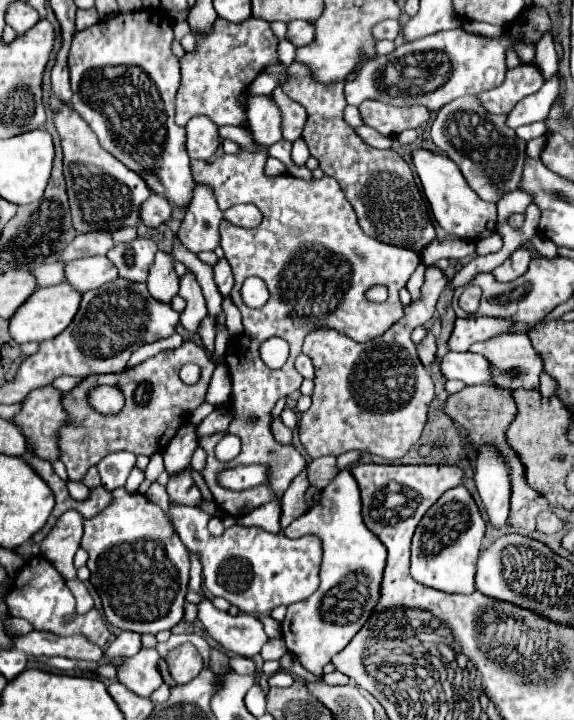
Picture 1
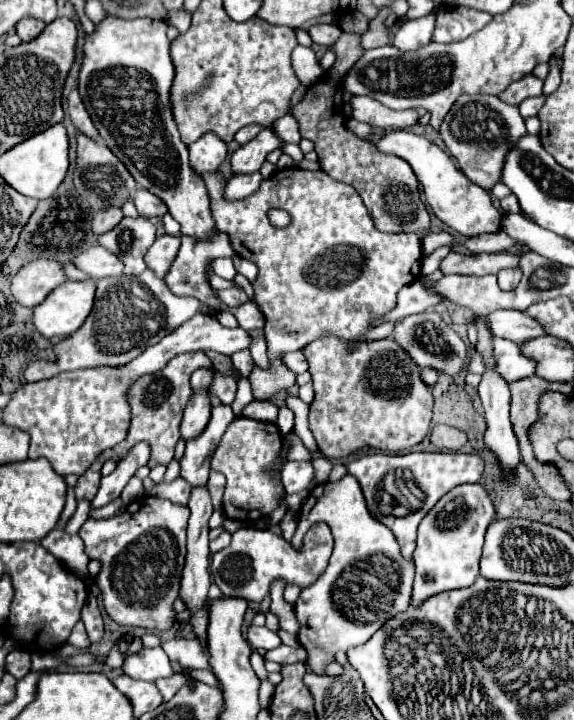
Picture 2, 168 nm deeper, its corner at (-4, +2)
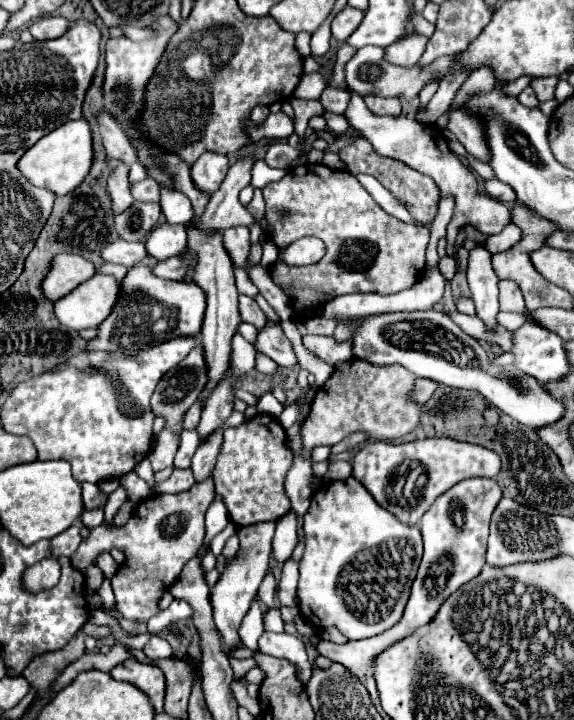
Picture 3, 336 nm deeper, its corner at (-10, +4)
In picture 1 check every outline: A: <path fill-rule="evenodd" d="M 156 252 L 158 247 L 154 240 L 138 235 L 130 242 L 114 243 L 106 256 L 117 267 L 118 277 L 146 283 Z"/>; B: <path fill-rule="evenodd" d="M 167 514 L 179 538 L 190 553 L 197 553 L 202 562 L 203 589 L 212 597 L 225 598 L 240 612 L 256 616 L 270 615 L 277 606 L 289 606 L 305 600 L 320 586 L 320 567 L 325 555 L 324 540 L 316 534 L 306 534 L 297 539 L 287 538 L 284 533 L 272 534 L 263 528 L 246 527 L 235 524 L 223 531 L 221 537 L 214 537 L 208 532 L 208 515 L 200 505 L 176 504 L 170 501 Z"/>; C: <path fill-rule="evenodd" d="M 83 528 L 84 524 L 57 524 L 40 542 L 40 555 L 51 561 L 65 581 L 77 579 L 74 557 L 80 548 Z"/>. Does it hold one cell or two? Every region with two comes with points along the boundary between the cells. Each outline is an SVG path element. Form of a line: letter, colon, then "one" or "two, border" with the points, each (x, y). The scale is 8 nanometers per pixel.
A: one
B: one
C: one

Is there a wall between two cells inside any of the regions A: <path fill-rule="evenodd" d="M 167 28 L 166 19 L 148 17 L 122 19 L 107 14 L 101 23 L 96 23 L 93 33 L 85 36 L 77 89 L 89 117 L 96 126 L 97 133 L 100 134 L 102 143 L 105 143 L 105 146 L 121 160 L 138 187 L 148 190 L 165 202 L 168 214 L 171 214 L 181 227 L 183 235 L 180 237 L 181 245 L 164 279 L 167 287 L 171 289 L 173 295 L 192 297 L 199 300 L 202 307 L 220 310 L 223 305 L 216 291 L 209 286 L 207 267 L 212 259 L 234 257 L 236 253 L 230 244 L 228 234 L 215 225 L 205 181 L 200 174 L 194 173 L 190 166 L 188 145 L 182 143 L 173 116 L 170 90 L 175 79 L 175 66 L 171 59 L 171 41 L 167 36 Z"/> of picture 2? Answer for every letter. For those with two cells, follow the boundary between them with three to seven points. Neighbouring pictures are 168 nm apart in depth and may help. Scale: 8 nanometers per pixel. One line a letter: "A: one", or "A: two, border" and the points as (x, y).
A: two, border (215, 226), (211, 230), (211, 235), (206, 239), (198, 239), (195, 236), (183, 236)

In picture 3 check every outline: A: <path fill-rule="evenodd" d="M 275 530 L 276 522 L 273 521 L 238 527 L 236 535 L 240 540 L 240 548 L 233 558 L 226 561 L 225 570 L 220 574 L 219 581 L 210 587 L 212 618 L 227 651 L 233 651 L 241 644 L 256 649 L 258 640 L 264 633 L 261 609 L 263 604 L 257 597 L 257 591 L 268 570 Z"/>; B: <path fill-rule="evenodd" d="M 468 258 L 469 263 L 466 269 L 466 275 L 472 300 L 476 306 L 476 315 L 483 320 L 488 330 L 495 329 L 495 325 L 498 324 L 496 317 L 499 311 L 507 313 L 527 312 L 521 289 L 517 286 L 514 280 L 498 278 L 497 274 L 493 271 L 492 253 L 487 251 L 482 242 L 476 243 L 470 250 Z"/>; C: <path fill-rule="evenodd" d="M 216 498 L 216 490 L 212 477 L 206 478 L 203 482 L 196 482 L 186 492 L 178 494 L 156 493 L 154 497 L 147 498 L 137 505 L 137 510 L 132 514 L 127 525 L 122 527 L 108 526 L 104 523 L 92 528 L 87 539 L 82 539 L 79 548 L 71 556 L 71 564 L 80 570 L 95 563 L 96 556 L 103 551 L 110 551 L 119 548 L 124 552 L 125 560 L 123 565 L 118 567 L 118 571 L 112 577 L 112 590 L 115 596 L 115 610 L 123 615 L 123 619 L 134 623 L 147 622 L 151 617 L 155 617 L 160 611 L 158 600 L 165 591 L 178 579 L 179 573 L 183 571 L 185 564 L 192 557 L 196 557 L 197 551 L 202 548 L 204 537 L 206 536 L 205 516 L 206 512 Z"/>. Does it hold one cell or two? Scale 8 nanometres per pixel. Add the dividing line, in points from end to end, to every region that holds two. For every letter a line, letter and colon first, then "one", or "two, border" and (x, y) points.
A: two, border (256, 596), (240, 621), (237, 632), (241, 643)
B: two, border (499, 278), (497, 296), (498, 308), (500, 310)
C: one

